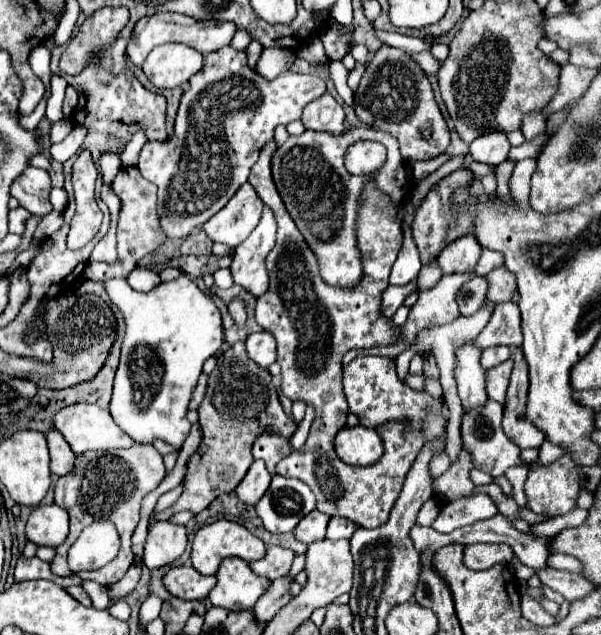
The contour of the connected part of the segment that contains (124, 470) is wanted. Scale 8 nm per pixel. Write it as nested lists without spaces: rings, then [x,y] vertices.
[[[131,446],[127,450],[101,450],[101,452],[85,452],[77,456],[75,470],[67,476],[61,476],[55,484],[55,504],[65,508],[71,522],[71,532],[67,542],[63,542],[57,548],[57,556],[51,562],[51,570],[57,576],[73,576],[73,572],[67,566],[67,550],[77,540],[79,532],[89,526],[93,520],[107,518],[111,520],[121,536],[121,550],[115,558],[115,562],[103,566],[95,572],[77,572],[81,580],[93,580],[101,586],[111,586],[117,580],[121,580],[127,572],[127,568],[133,564],[135,556],[131,552],[131,536],[139,524],[139,508],[141,500],[155,490],[161,480],[165,478],[165,466],[163,456],[153,446]]]

